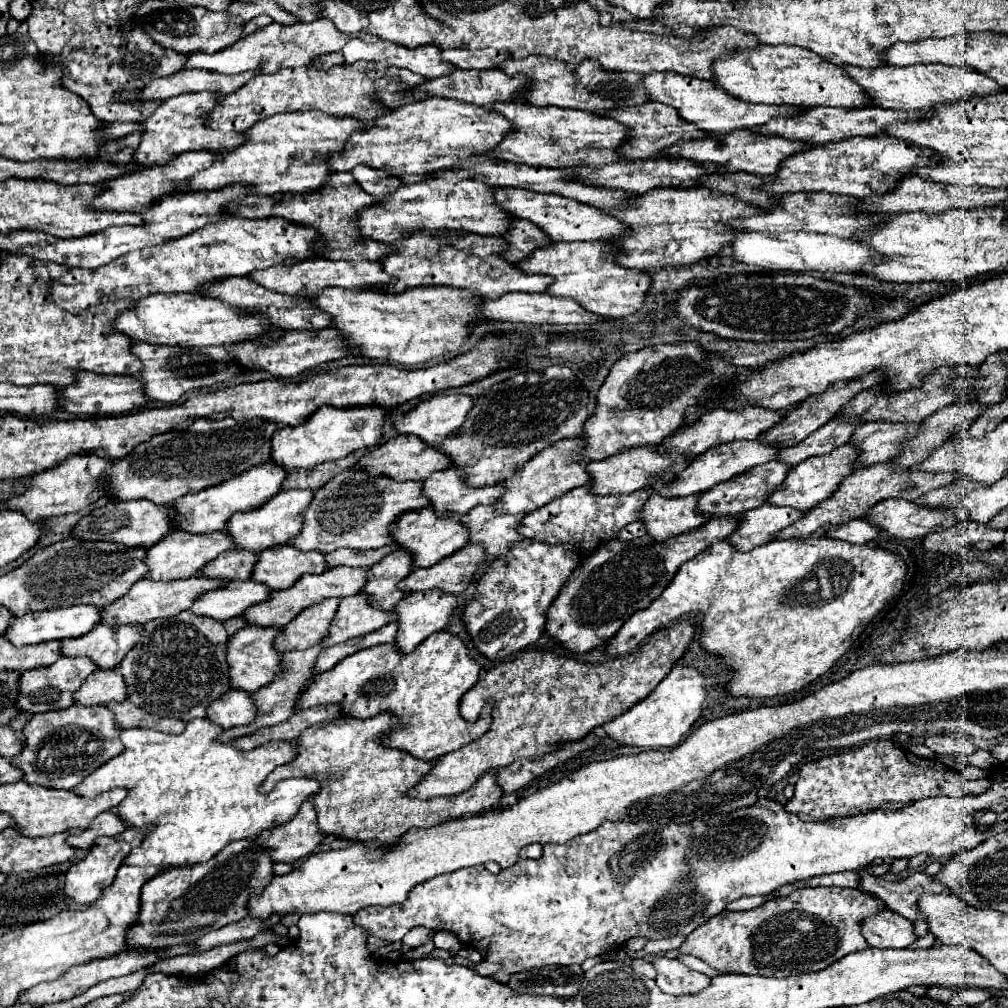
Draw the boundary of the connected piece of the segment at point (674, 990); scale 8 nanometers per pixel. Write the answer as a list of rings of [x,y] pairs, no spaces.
[[[655,955],[653,967],[657,969],[655,983],[661,991],[671,995],[689,995],[705,989],[709,985],[709,977],[685,967],[681,961],[665,955]]]

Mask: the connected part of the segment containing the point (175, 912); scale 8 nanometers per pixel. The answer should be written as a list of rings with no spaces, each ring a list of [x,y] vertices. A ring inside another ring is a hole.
[[[241,839],[229,843],[205,863],[159,871],[141,891],[141,923],[129,935],[129,945],[147,949],[183,945],[207,931],[239,921],[245,915],[249,891],[261,891],[275,877],[271,855],[273,849],[261,847],[255,839]]]

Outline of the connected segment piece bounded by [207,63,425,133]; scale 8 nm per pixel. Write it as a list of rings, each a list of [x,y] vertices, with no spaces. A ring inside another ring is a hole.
[[[353,63],[353,65],[331,67],[327,71],[301,67],[301,69],[281,69],[273,75],[255,75],[249,83],[245,83],[235,93],[217,95],[207,125],[211,129],[219,129],[225,133],[245,131],[245,127],[251,127],[255,121],[287,111],[323,111],[335,117],[355,117],[361,121],[369,121],[385,109],[375,99],[369,99],[369,95],[385,89],[391,81],[393,81],[393,91],[401,91],[415,87],[417,83],[425,81],[425,77],[409,73],[407,69],[397,69],[397,67],[387,69],[387,65],[383,63]]]

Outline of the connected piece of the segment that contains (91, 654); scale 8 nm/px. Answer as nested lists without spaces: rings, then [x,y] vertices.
[[[97,625],[83,637],[61,641],[61,653],[69,657],[89,657],[101,669],[113,669],[141,637],[143,625]]]

